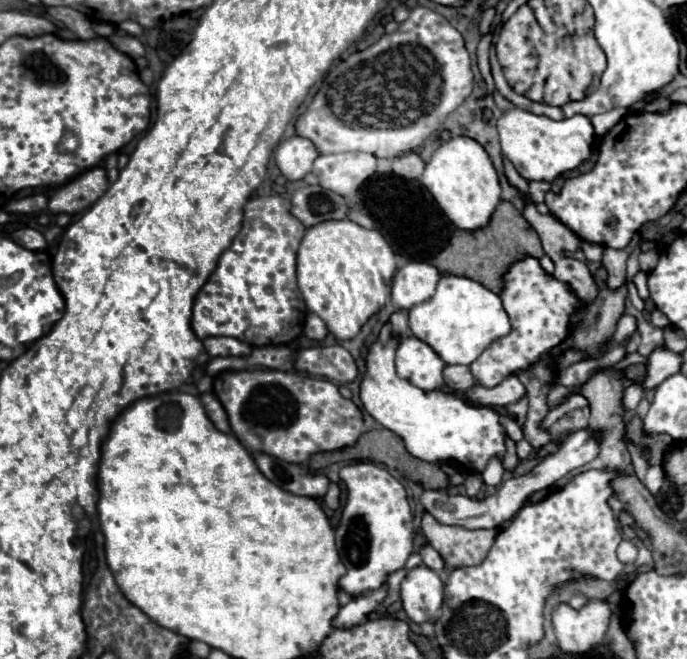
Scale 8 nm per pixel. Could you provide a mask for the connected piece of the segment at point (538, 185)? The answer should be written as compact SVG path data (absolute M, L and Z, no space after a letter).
M530 181L530 197L534 203L542 203L544 201L544 195L550 191L550 185L548 183L542 183L542 181Z

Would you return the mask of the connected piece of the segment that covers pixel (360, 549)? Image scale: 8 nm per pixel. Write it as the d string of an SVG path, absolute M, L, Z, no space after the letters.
M354 463L340 469L348 497L336 533L336 547L348 573L340 579L340 589L352 597L378 589L390 573L402 569L414 547L414 517L406 491L398 479L374 463Z

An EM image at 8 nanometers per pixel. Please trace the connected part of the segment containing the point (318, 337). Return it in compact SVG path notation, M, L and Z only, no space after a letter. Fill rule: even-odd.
M308 313L306 317L306 325L304 325L304 335L312 341L322 341L326 335L328 335L328 329L326 329L326 323L314 315L314 313Z

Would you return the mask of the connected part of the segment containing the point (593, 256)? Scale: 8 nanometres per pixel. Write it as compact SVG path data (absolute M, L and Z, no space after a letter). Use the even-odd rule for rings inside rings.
M582 241L582 251L584 251L584 255L586 255L586 259L588 259L588 261L600 261L604 247L602 247L602 245L598 245L598 243Z

